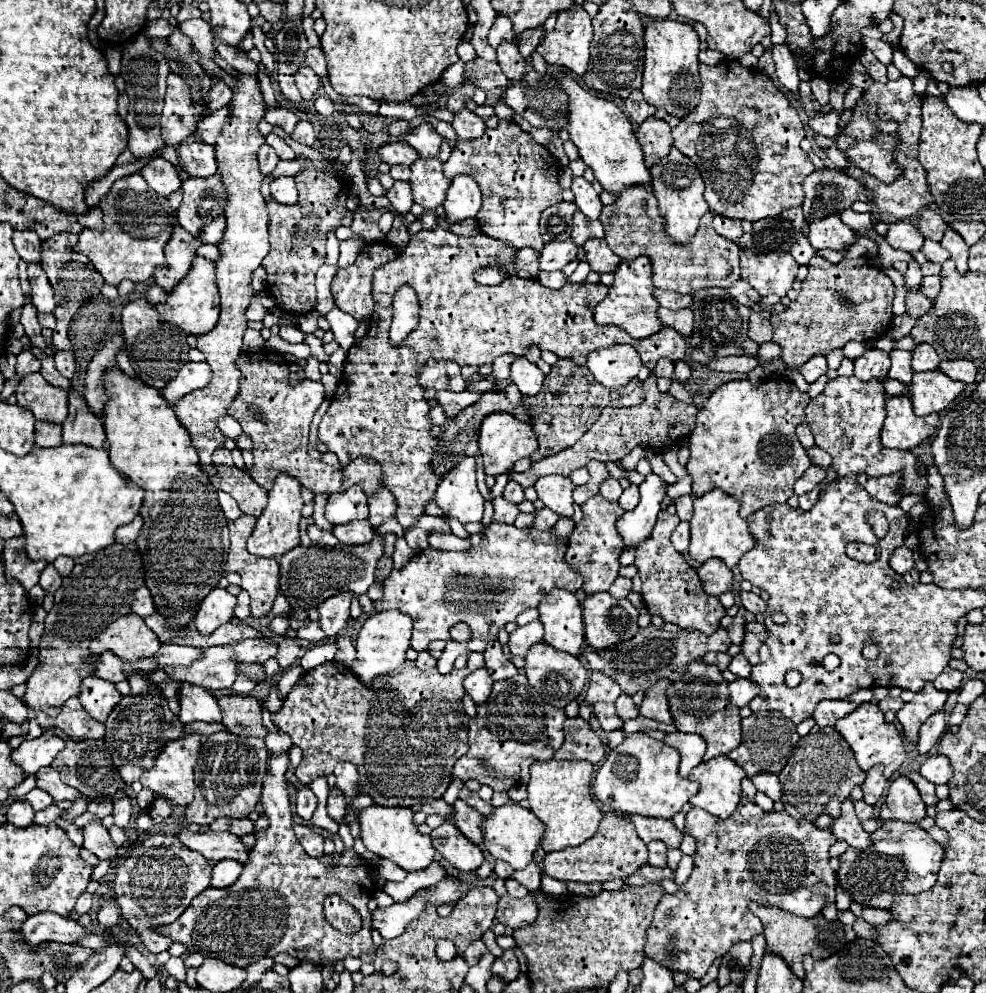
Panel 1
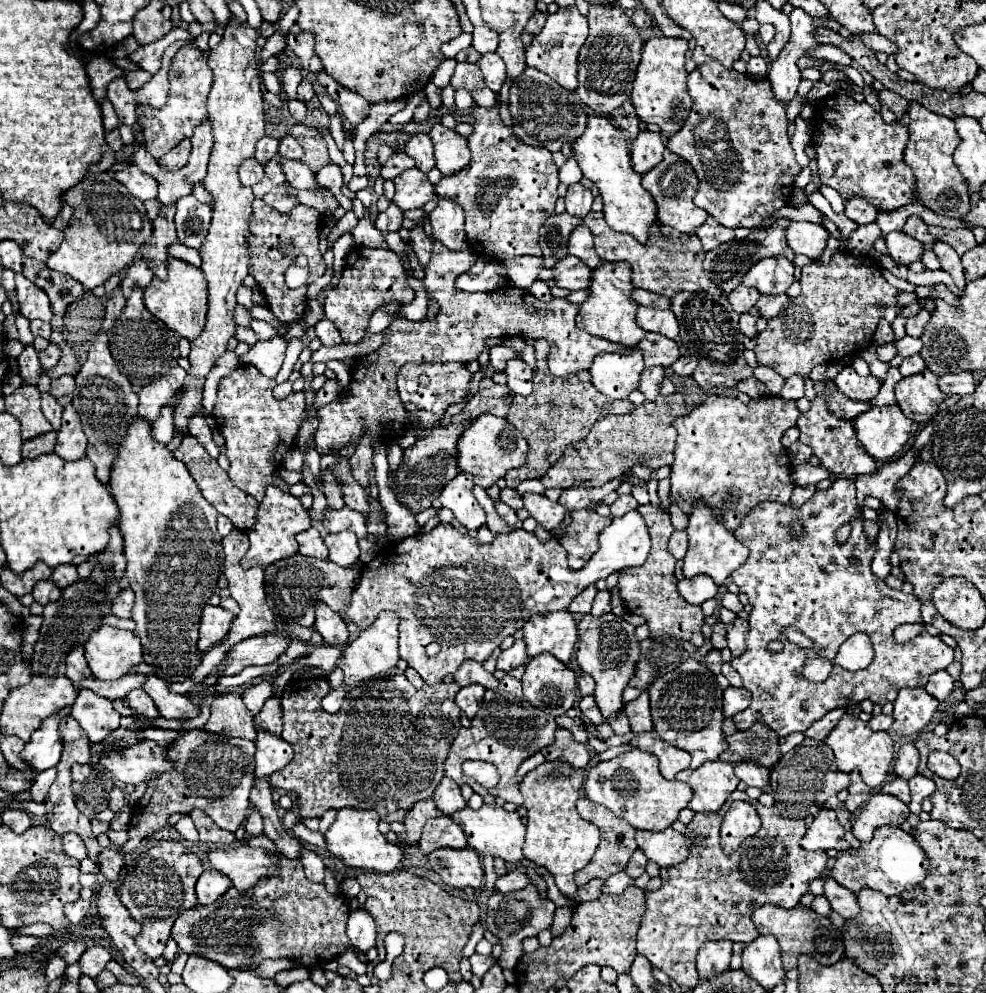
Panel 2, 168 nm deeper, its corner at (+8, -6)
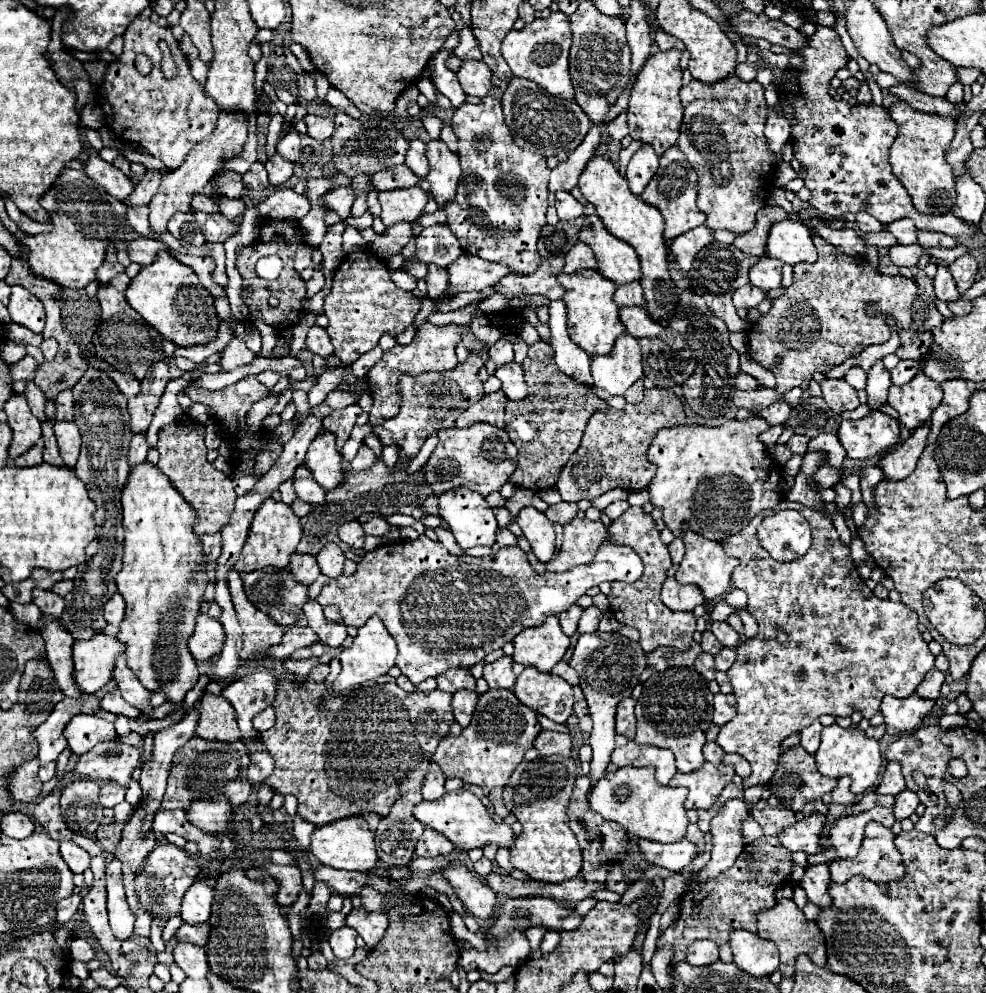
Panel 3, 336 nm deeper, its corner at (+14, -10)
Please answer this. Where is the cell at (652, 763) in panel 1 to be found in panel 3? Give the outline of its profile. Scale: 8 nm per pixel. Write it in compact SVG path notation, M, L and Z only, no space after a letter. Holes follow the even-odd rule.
M646 766L646 768L620 768L618 772L606 774L590 794L588 802L594 812L598 812L604 820L620 824L630 836L636 838L648 838L652 842L680 842L686 834L688 818L686 818L686 808L684 808L684 798L686 798L686 788L666 788L660 786L658 780L654 778L656 768Z

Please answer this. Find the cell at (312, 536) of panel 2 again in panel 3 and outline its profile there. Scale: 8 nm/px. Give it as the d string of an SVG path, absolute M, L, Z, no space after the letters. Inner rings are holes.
M292 554L290 556L290 572L292 572L292 576L296 576L296 580L300 580L300 584L310 586L318 578L320 568L318 568L314 556L310 556L310 554Z

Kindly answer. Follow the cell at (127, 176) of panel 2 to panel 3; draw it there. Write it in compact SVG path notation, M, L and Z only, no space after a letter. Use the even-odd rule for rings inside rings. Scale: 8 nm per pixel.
M98 154L86 158L84 174L92 178L98 186L102 186L116 200L124 200L134 188L134 182L128 176L124 176L114 164L104 162Z

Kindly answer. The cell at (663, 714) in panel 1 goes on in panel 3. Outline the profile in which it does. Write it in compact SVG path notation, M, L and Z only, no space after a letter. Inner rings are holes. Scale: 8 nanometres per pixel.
M624 698L624 700L620 700L620 704L616 708L616 732L618 734L624 734L630 740L636 734L634 706L636 706L636 700L634 698Z

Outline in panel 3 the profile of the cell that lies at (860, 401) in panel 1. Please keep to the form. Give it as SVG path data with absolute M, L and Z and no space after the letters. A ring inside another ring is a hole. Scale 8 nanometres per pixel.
M824 462L820 468L818 468L818 472L814 474L814 488L818 490L818 492L822 492L822 490L826 490L826 488L832 488L834 484L838 484L840 482L840 474L834 470L834 468L830 468L830 464L828 462Z

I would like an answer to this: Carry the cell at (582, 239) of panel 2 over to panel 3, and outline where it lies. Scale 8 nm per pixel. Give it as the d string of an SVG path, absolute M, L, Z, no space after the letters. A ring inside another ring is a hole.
M576 242L576 244L572 246L572 250L566 254L564 272L566 272L566 274L574 274L576 270L582 270L582 268L596 270L596 258L594 258L594 252L592 252L586 244Z

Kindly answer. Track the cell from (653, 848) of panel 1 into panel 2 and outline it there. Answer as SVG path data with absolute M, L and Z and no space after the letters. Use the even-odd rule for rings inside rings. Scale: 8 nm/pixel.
M638 848L638 850L632 854L630 862L628 862L626 874L632 876L632 878L638 878L638 876L642 876L642 874L646 872L646 864L648 864L648 858L646 858L646 854Z

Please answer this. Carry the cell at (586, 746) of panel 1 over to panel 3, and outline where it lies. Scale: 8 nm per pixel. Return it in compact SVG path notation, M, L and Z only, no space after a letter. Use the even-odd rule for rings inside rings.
M540 730L540 736L534 740L534 748L540 752L540 756L560 754L568 758L570 756L570 736L564 732Z

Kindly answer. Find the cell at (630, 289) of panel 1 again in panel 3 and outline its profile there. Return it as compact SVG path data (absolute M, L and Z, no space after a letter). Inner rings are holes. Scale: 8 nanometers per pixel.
M580 270L574 274L560 274L560 286L564 286L564 304L568 310L568 334L574 344L578 344L588 356L608 354L614 346L614 340L626 332L624 324L618 318L618 306L612 300L616 284L612 280L604 280L600 272L594 270Z

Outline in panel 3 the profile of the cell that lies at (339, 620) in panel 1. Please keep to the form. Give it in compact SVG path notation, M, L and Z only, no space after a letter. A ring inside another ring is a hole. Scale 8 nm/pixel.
M310 600L304 604L304 614L308 618L308 626L318 634L320 642L332 648L338 648L342 644L342 640L348 636L346 626L340 622L328 622L322 614L322 606L316 600Z

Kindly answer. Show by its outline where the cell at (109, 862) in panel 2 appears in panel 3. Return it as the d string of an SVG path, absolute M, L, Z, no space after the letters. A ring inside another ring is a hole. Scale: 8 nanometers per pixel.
M110 860L106 866L106 888L108 888L108 918L112 932L118 940L128 940L134 930L134 914L126 904L122 886L122 862Z

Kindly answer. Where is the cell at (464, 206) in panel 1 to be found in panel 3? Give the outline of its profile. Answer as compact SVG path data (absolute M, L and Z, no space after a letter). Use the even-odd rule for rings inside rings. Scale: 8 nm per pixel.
M434 224L416 236L416 260L422 264L436 264L438 268L446 268L460 254L462 248L448 224Z

